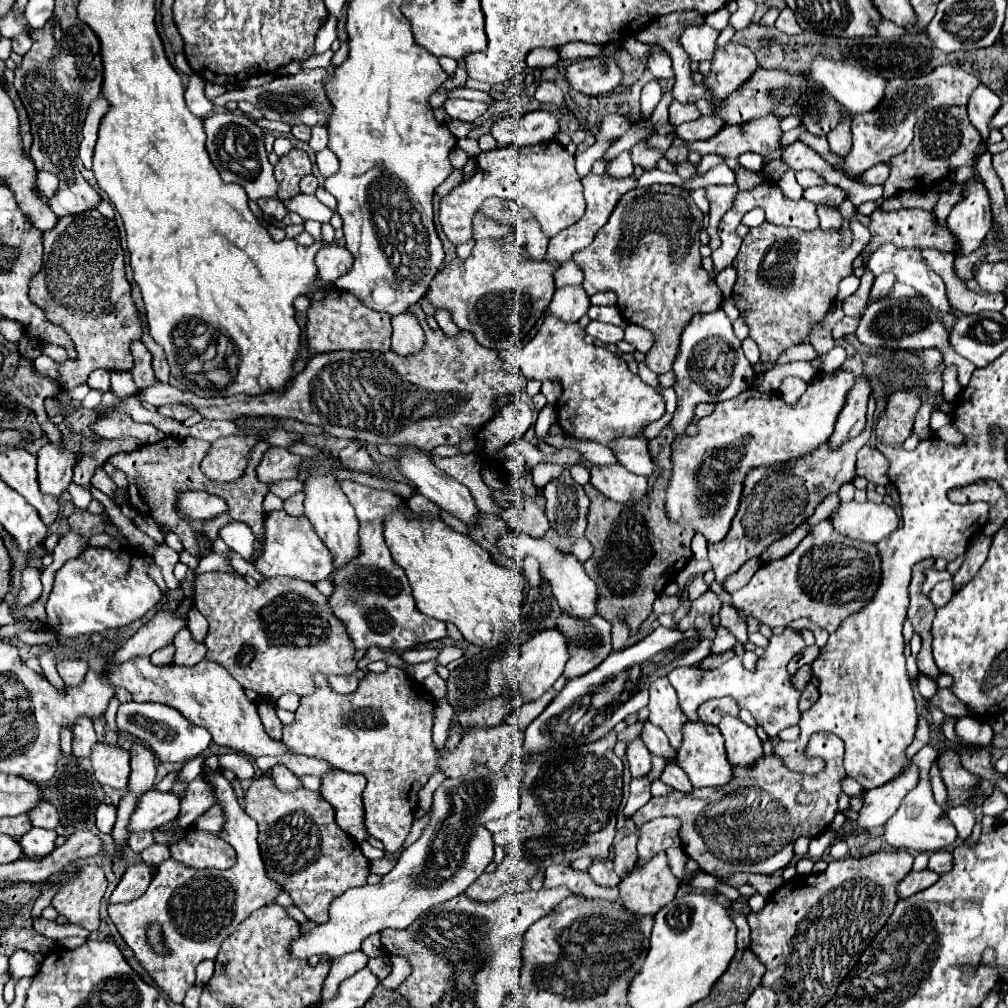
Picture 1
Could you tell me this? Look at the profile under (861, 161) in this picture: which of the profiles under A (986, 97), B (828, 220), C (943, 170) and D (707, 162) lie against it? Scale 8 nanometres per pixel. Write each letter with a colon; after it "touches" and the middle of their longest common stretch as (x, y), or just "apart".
A: touches (971, 93)
B: apart
C: touches (920, 119)
D: apart

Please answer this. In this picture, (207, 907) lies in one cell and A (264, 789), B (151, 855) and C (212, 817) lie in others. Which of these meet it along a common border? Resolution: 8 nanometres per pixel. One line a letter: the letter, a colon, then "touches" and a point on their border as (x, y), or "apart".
A: touches (259, 850)
B: touches (161, 862)
C: touches (222, 817)

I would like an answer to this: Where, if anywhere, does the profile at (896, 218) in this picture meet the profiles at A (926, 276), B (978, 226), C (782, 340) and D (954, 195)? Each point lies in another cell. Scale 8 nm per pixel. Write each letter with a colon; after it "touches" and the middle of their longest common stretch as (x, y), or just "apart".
A: touches (896, 246)
B: touches (952, 238)
C: touches (869, 238)
D: touches (935, 223)

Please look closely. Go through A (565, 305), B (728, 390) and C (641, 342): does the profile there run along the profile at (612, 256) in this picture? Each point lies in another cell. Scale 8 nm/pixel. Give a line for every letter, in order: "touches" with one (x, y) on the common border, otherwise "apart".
A: touches (585, 290)
B: touches (683, 330)
C: touches (648, 332)

